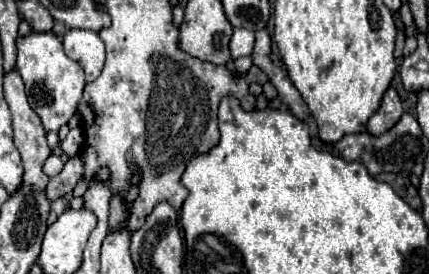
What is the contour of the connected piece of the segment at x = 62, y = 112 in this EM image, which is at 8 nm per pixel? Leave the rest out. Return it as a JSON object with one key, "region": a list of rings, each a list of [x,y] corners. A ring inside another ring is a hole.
{"region":[[[31,33],[29,37],[19,37],[17,43],[17,69],[25,81],[25,91],[29,97],[29,105],[31,109],[39,115],[45,131],[59,131],[75,113],[79,99],[83,95],[83,87],[85,87],[85,71],[81,69],[79,63],[71,61],[65,53],[63,53],[63,45],[61,39],[53,33]]]}

